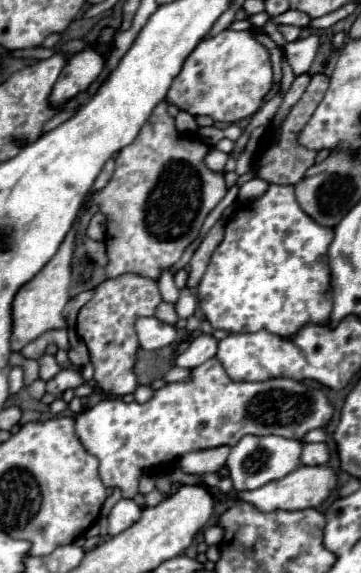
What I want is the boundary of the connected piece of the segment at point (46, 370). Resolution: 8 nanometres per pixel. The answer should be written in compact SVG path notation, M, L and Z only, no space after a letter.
M45 353L39 358L40 378L45 381L54 377L62 368L58 365L53 355Z

